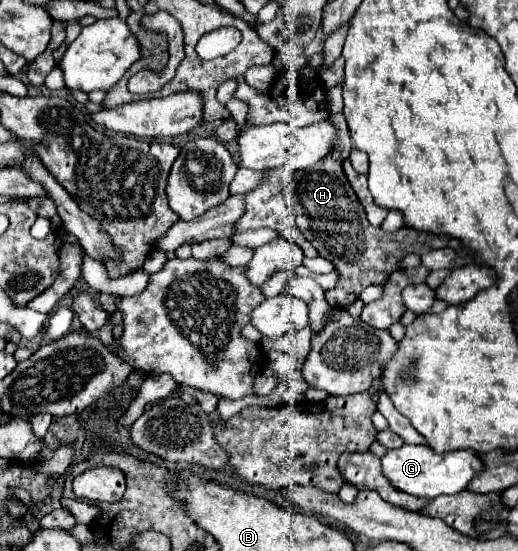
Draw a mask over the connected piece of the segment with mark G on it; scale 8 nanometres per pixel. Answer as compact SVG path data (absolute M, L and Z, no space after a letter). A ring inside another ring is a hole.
M404 444L402 448L386 450L380 462L382 462L382 474L396 490L424 500L432 500L442 494L458 494L468 486L468 480L472 480L472 476L480 472L480 460L476 460L476 454L472 450L436 454L428 446Z

